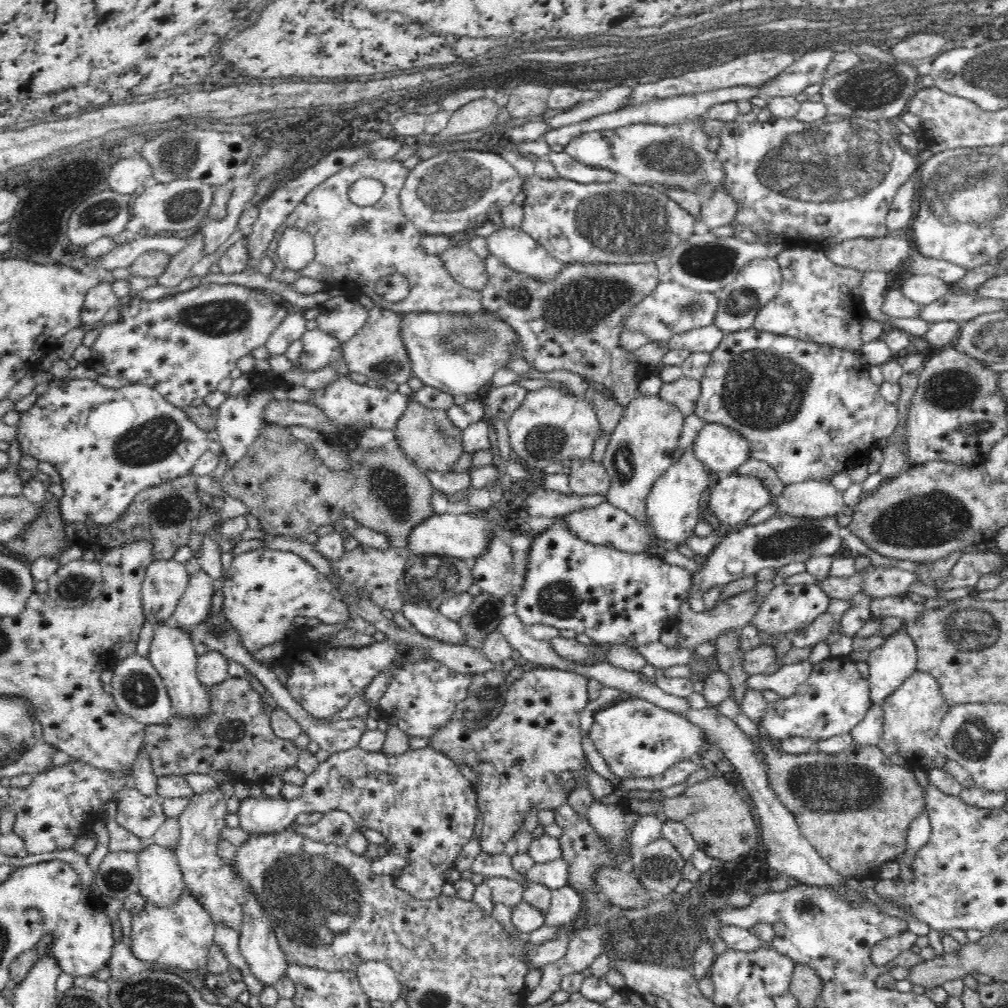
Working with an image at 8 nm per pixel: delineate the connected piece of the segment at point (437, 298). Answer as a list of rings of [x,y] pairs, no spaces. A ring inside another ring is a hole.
[[[366,157],[362,158],[360,162],[352,164],[352,166],[342,168],[342,170],[334,173],[330,178],[324,180],[322,184],[314,187],[314,190],[311,190],[306,195],[306,198],[303,198],[302,202],[299,202],[298,206],[288,215],[286,222],[282,223],[278,230],[276,230],[276,235],[266,253],[274,261],[275,265],[274,271],[269,275],[279,283],[292,286],[300,278],[305,277],[314,278],[322,283],[328,282],[328,284],[338,286],[342,290],[344,288],[348,288],[348,290],[352,288],[352,290],[358,290],[358,292],[362,292],[362,295],[370,297],[376,306],[400,315],[430,312],[436,314],[464,314],[470,320],[474,314],[484,314],[487,312],[482,307],[480,291],[465,288],[462,284],[456,282],[448,273],[442,258],[427,254],[424,251],[421,241],[425,234],[400,209],[399,193],[402,190],[402,186],[404,186],[404,182],[406,182],[406,178],[408,178],[408,172],[410,170],[402,165],[402,161],[399,162],[394,160],[394,158],[377,160],[374,157]],[[361,178],[373,178],[374,180],[379,180],[384,185],[384,194],[372,206],[358,206],[349,198],[350,186]],[[292,227],[308,232],[315,241],[316,257],[303,271],[290,271],[284,268],[277,256],[277,247],[283,232]],[[390,274],[402,274],[409,281],[410,293],[402,302],[387,302],[380,294],[376,293],[376,285],[380,278],[390,276]]]

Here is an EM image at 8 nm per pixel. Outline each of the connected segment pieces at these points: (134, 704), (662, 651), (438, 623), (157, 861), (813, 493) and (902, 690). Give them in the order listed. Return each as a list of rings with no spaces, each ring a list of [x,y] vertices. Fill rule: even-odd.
[[[136,653],[118,664],[114,663],[111,670],[113,672],[113,679],[110,680],[111,695],[113,701],[118,705],[118,709],[124,715],[130,716],[134,721],[140,722],[144,726],[162,725],[173,716],[173,707],[167,688],[148,656],[142,657]]]
[[[660,641],[634,649],[645,656],[649,664],[657,667],[658,671],[671,666],[688,665],[692,659],[697,659],[697,654],[694,654],[692,649],[676,649],[676,647],[668,647],[660,643]]]
[[[419,598],[411,603],[405,601],[402,612],[415,629],[427,637],[450,644],[467,642],[459,621],[446,618],[438,609],[425,605]]]
[[[156,843],[138,855],[139,893],[154,906],[172,906],[182,896],[185,882],[175,852]]]
[[[809,480],[788,485],[782,494],[776,496],[779,511],[776,516],[794,516],[795,518],[826,518],[826,516],[834,516],[840,509],[845,508],[844,492],[838,490],[834,484],[826,481]]]
[[[916,670],[898,690],[894,690],[884,702],[884,725],[879,748],[884,754],[914,759],[927,769],[946,767],[947,747],[938,737],[942,719],[950,706],[944,701],[936,677]]]

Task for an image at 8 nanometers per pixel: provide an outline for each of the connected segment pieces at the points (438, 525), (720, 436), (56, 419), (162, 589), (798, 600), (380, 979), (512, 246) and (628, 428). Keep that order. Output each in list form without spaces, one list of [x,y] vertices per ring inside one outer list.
[[[435,514],[430,516],[425,522],[414,528],[410,533],[410,538],[406,544],[406,549],[418,556],[422,554],[437,555],[441,558],[452,557],[460,558],[469,563],[472,563],[476,558],[484,556],[490,544],[490,538],[494,536],[495,530],[491,527],[491,520],[479,520],[472,516],[462,514]]]
[[[710,422],[694,442],[694,455],[714,473],[733,473],[750,459],[750,445],[742,433]]]
[[[55,379],[27,412],[21,413],[17,441],[21,454],[52,464],[61,476],[64,495],[61,513],[67,523],[94,522],[109,526],[122,518],[135,496],[145,488],[158,486],[191,473],[211,441],[186,411],[170,404],[154,388],[131,384],[112,389],[90,379]]]
[[[174,559],[155,560],[148,566],[141,586],[146,621],[152,625],[173,620],[176,606],[188,586],[190,575]]]
[[[815,582],[812,584],[786,584],[776,585],[760,604],[758,612],[752,618],[752,623],[759,631],[764,633],[783,636],[788,633],[801,630],[803,626],[816,620],[824,613],[830,604],[831,598],[825,590]]]
[[[366,961],[355,966],[365,994],[371,1000],[392,1004],[401,998],[402,985],[392,967],[384,961]]]
[[[503,226],[486,240],[490,254],[510,269],[532,279],[548,283],[565,270],[562,262],[553,258],[521,227]]]
[[[659,395],[638,396],[623,408],[623,415],[618,425],[610,433],[602,463],[611,480],[607,490],[607,501],[630,514],[632,519],[647,523],[646,496],[654,486],[654,482],[672,466],[674,450],[678,448],[678,438],[684,426],[685,416],[674,404],[662,400]]]

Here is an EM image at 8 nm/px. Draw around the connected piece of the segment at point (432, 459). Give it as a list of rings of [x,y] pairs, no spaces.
[[[410,394],[408,406],[394,428],[397,446],[423,470],[438,470],[441,473],[452,472],[452,466],[463,453],[463,430],[452,424],[446,410],[426,408],[414,398],[415,394]]]

